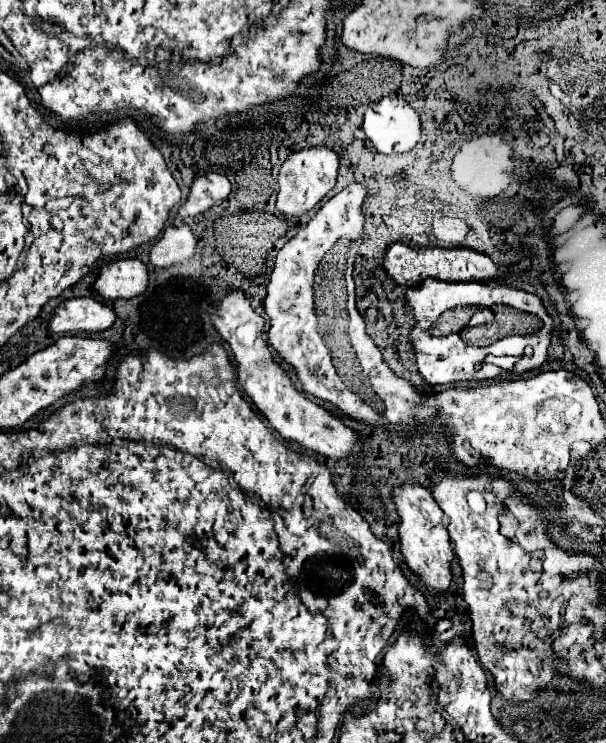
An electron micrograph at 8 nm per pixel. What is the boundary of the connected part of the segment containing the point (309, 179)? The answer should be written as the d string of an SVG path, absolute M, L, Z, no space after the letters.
M306 148L302 152L292 154L280 168L278 176L278 200L276 208L284 216L302 216L312 210L334 186L338 174L338 156L328 148Z

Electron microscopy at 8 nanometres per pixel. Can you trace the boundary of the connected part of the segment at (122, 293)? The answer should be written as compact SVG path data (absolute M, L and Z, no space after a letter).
M138 258L110 262L102 266L94 288L108 300L134 298L148 288L148 268Z

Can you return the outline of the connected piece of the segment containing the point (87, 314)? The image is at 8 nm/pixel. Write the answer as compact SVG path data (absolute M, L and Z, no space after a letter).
M70 298L62 302L50 318L50 330L56 334L102 332L116 322L116 312L94 298Z

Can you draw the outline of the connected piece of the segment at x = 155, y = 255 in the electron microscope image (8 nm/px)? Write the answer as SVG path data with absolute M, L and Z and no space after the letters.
M170 226L164 230L162 238L150 250L150 262L160 268L170 268L194 258L198 250L198 240L188 226Z

